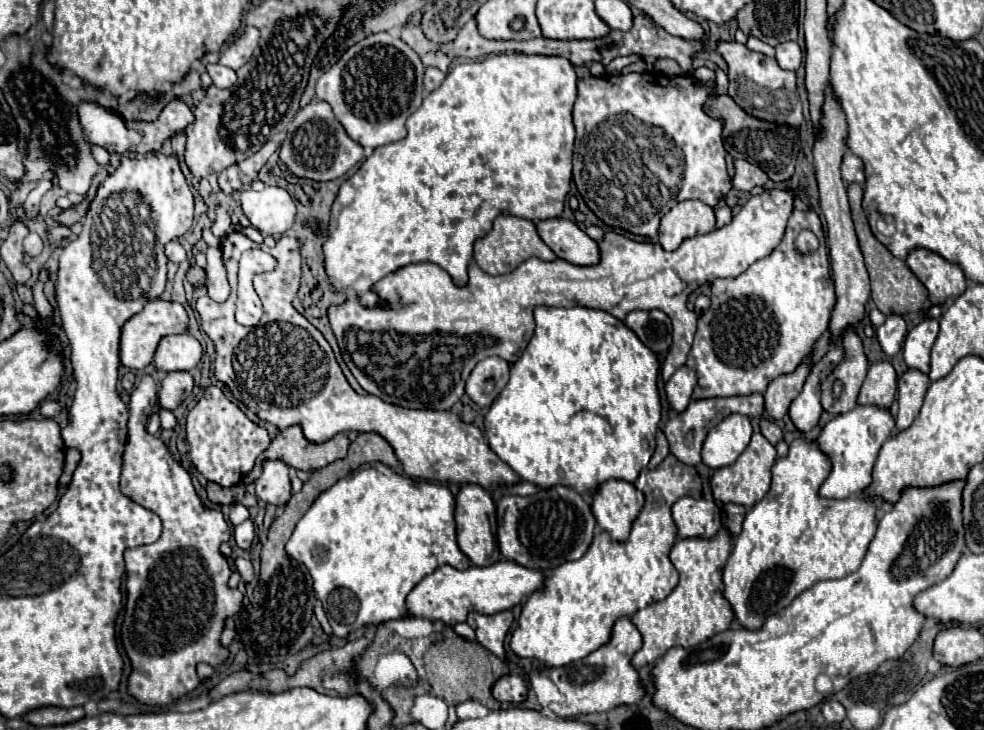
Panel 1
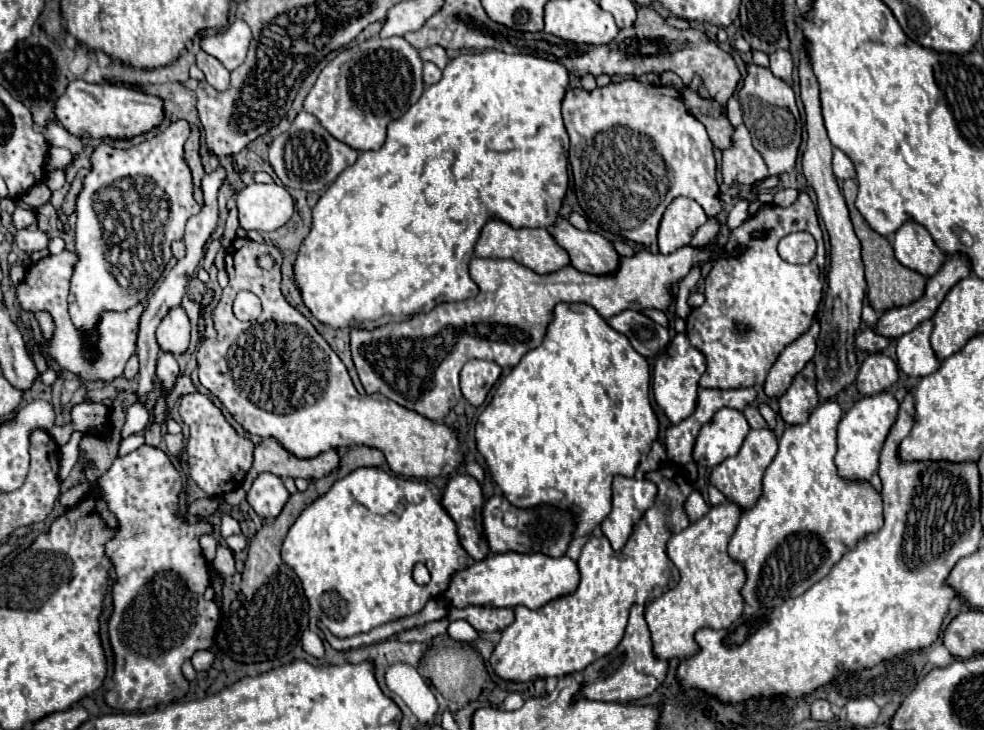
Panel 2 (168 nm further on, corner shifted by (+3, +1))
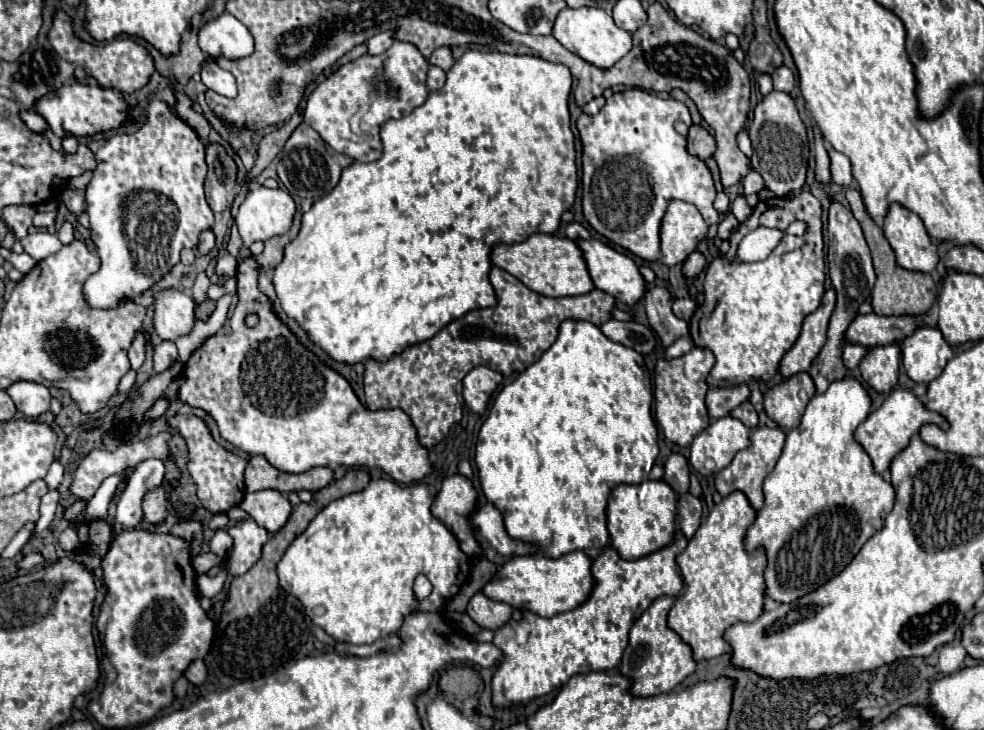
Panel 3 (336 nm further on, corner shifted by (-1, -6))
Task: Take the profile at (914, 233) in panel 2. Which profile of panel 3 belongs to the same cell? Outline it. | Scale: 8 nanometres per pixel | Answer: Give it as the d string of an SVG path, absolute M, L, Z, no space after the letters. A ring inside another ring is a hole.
M891 203L883 217L883 231L903 269L931 273L937 267L937 249L919 215Z

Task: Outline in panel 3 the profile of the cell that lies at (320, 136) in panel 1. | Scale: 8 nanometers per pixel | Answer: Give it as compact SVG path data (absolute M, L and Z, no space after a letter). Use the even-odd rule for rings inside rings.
M301 123L293 131L293 135L287 139L285 149L281 151L281 155L277 159L277 175L279 175L279 181L285 185L285 189L291 195L321 199L337 185L337 181L341 177L341 171L345 167L349 167L351 163L353 163L351 157L347 157L343 153L337 153L331 147L327 147L327 143L323 143L323 139L319 137L317 131L313 131L305 123Z

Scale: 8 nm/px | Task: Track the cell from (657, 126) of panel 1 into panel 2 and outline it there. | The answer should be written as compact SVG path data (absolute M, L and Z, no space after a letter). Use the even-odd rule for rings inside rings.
M629 78L611 82L603 88L597 86L591 92L569 88L563 98L563 120L571 138L569 162L577 200L585 214L603 230L651 246L657 242L657 228L665 208L677 196L693 198L707 216L717 216L721 212L719 186L715 180L717 162L707 128L687 112L681 92L673 86L651 86Z

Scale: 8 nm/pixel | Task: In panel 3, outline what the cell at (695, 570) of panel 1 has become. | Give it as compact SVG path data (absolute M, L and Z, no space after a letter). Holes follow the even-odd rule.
M733 491L719 505L715 505L715 509L709 513L709 517L697 529L695 537L687 543L687 549L677 557L679 569L685 579L685 589L681 591L679 599L675 601L675 605L669 611L669 627L675 633L679 633L687 645L691 645L695 661L729 653L731 647L723 639L725 629L739 621L755 621L763 613L763 601L765 601L763 571L767 567L767 555L765 555L763 547L749 553L743 545L747 529L755 521L755 515L757 515L757 511L751 507L749 499L741 491Z

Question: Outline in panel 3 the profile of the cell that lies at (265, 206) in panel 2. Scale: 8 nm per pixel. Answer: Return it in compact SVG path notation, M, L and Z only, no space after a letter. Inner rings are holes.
M263 185L253 187L247 193L247 197L241 203L239 213L235 217L235 223L237 223L241 239L243 239L243 247L237 253L237 261L243 261L243 259L251 257L249 247L255 241L265 241L265 239L271 239L275 235L285 235L291 229L293 215L295 215L295 201L293 201L293 197L287 191L283 191L283 189L267 189Z

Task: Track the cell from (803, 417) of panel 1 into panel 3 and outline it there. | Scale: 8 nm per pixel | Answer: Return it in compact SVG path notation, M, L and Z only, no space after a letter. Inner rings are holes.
M795 373L765 391L763 407L767 417L779 427L793 429L799 425L801 415L813 395L815 385L809 373Z

